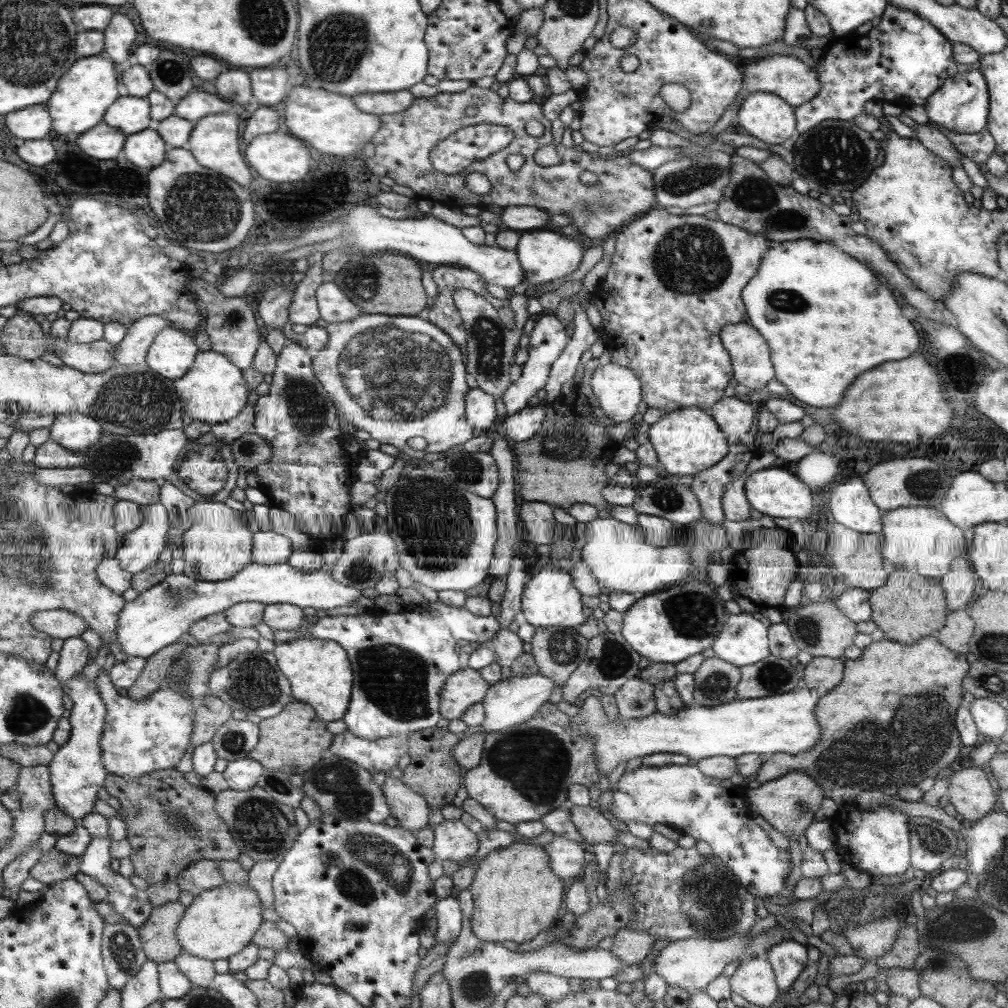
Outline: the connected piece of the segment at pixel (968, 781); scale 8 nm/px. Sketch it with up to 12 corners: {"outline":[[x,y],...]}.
{"outline":[[979,767],[958,768],[948,780],[948,802],[976,821],[995,796]]}

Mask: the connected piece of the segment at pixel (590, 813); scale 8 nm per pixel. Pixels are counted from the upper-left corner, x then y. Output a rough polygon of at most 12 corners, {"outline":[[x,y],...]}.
{"outline":[[568,804],[570,821],[591,845],[614,841],[615,830],[593,807]]}

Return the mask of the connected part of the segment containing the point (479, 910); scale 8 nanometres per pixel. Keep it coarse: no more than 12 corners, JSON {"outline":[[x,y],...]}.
{"outline":[[517,842],[476,864],[479,941],[519,945],[551,924],[563,882]]}

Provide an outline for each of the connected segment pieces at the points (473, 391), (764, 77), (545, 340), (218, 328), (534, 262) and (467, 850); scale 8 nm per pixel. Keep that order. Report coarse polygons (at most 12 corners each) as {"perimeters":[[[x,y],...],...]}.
{"perimeters":[[[480,388],[465,395],[464,417],[475,433],[495,423],[494,398]],[[785,55],[744,65],[743,99],[774,93],[795,108],[822,82],[809,66]],[[555,315],[529,334],[520,376],[501,396],[505,416],[544,388],[569,339]],[[191,277],[212,349],[243,371],[259,330],[242,297]],[[521,232],[525,279],[513,292],[573,272],[584,249],[555,232]],[[460,819],[432,830],[434,860],[478,854],[478,836]]]}

